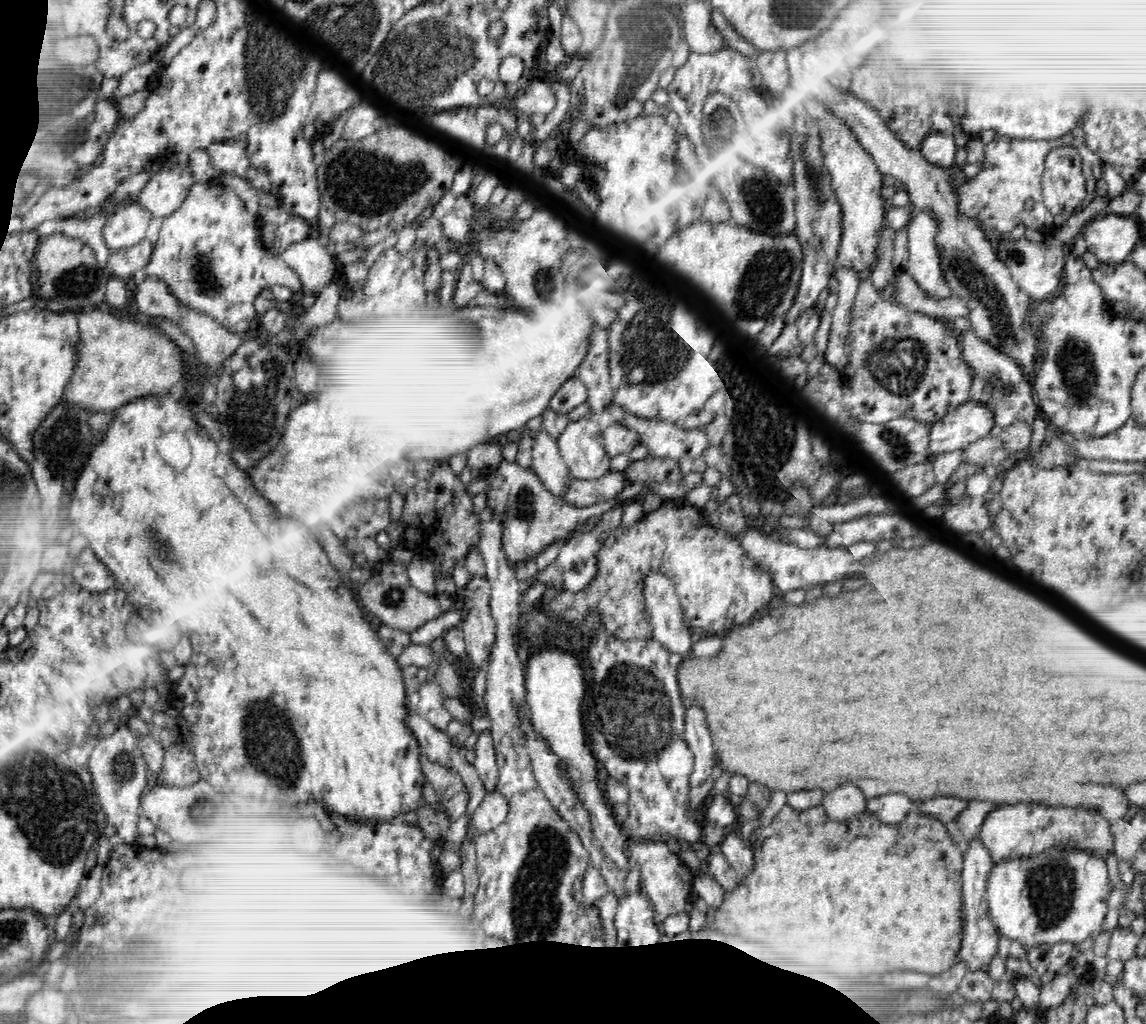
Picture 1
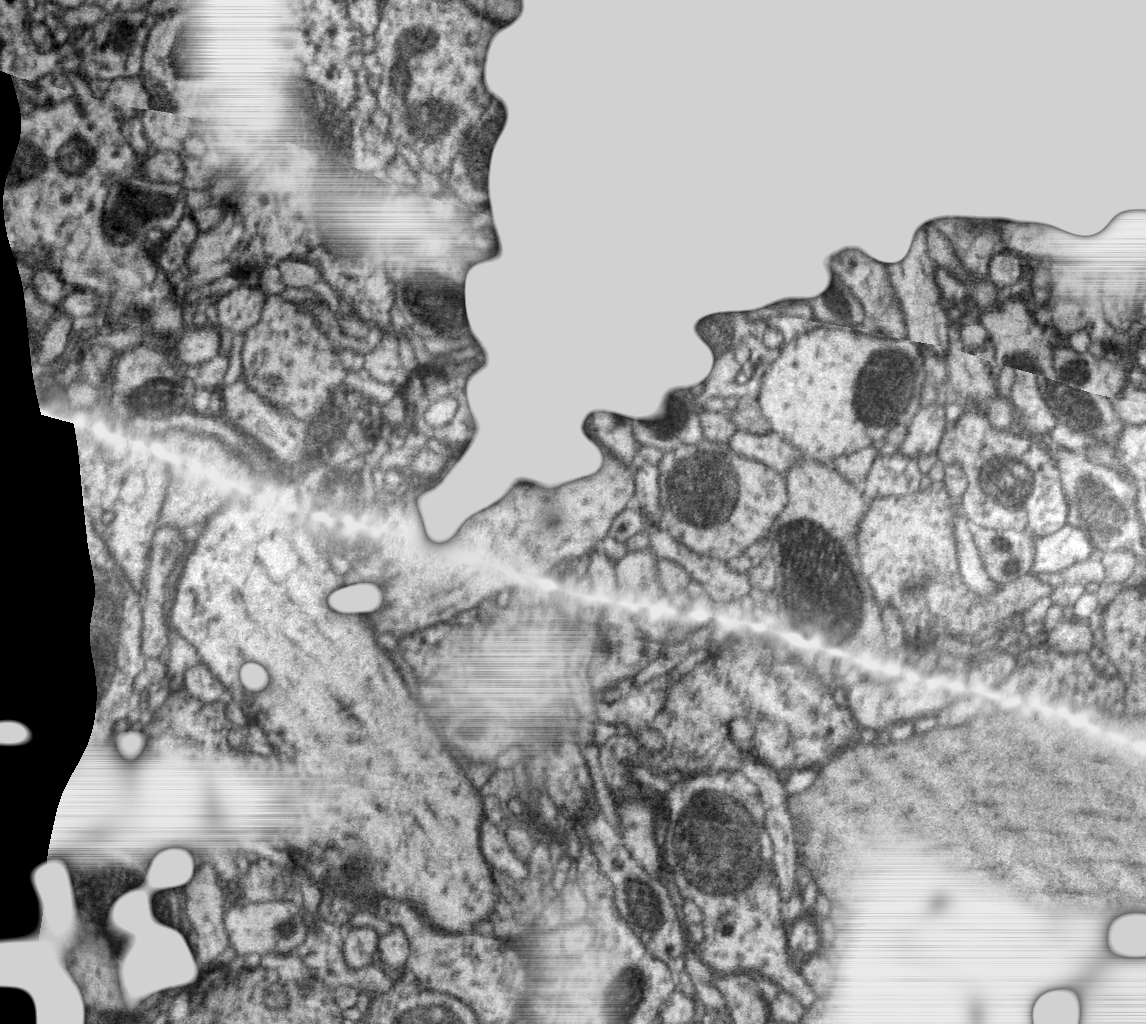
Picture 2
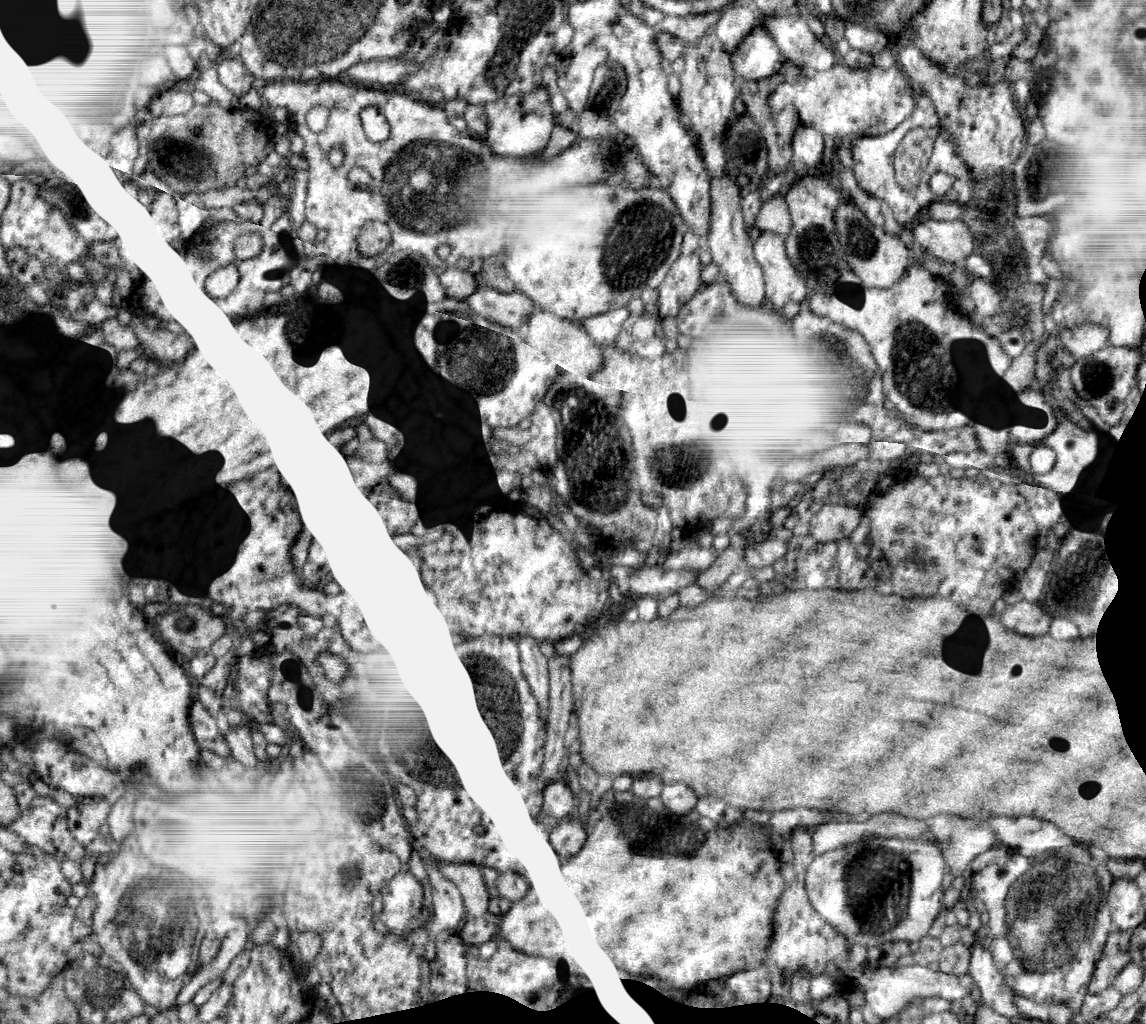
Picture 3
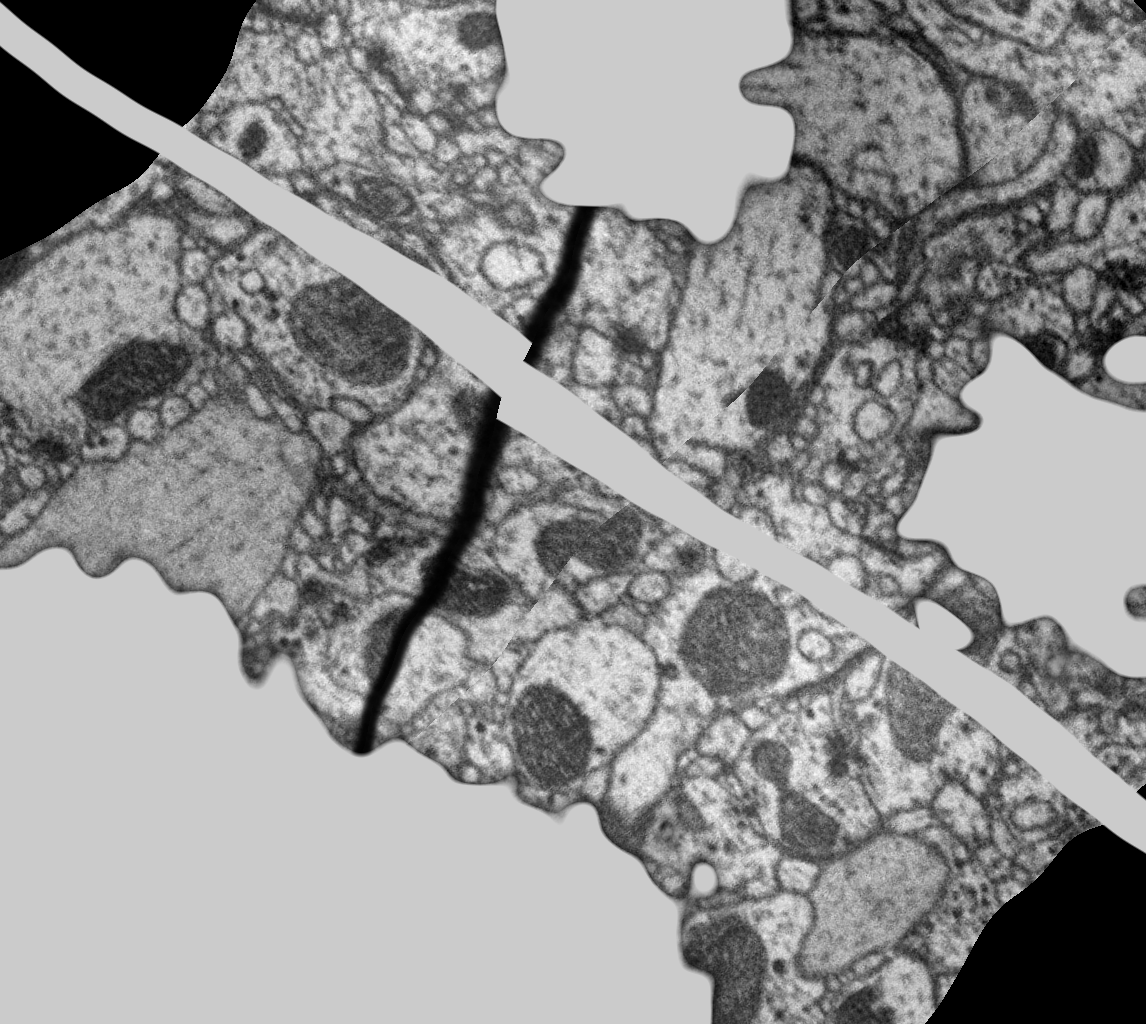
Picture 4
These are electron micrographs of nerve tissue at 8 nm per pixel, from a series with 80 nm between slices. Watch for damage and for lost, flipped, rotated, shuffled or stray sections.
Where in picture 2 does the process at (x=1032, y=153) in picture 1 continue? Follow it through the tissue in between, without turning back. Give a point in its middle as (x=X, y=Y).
(x=1075, y=301)

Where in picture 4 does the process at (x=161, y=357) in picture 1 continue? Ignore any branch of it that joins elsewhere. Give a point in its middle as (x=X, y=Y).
(x=996, y=118)

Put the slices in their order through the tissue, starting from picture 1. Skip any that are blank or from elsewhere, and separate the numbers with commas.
1, 2, 3, 4

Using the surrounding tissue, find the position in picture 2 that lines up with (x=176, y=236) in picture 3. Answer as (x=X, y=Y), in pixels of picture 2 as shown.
(x=396, y=367)

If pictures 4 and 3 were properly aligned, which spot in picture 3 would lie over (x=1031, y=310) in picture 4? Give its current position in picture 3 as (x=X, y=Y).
(x=29, y=223)

